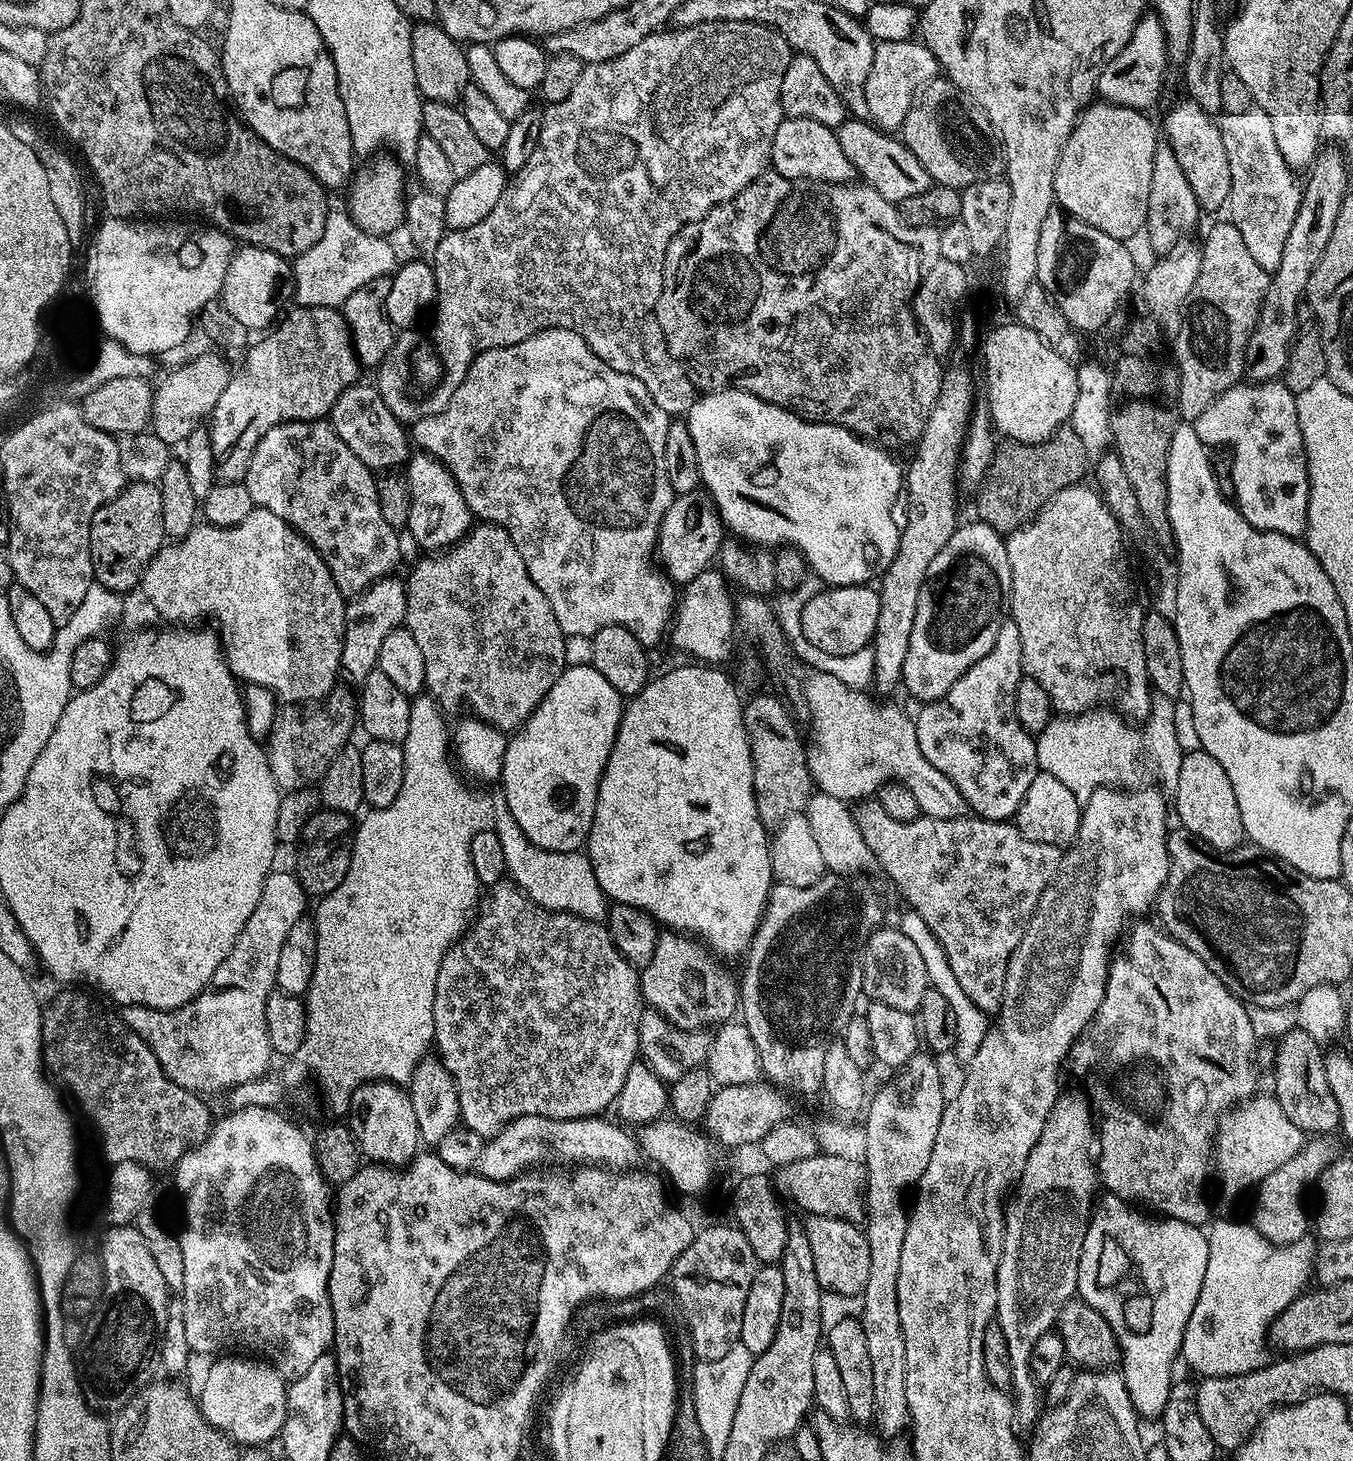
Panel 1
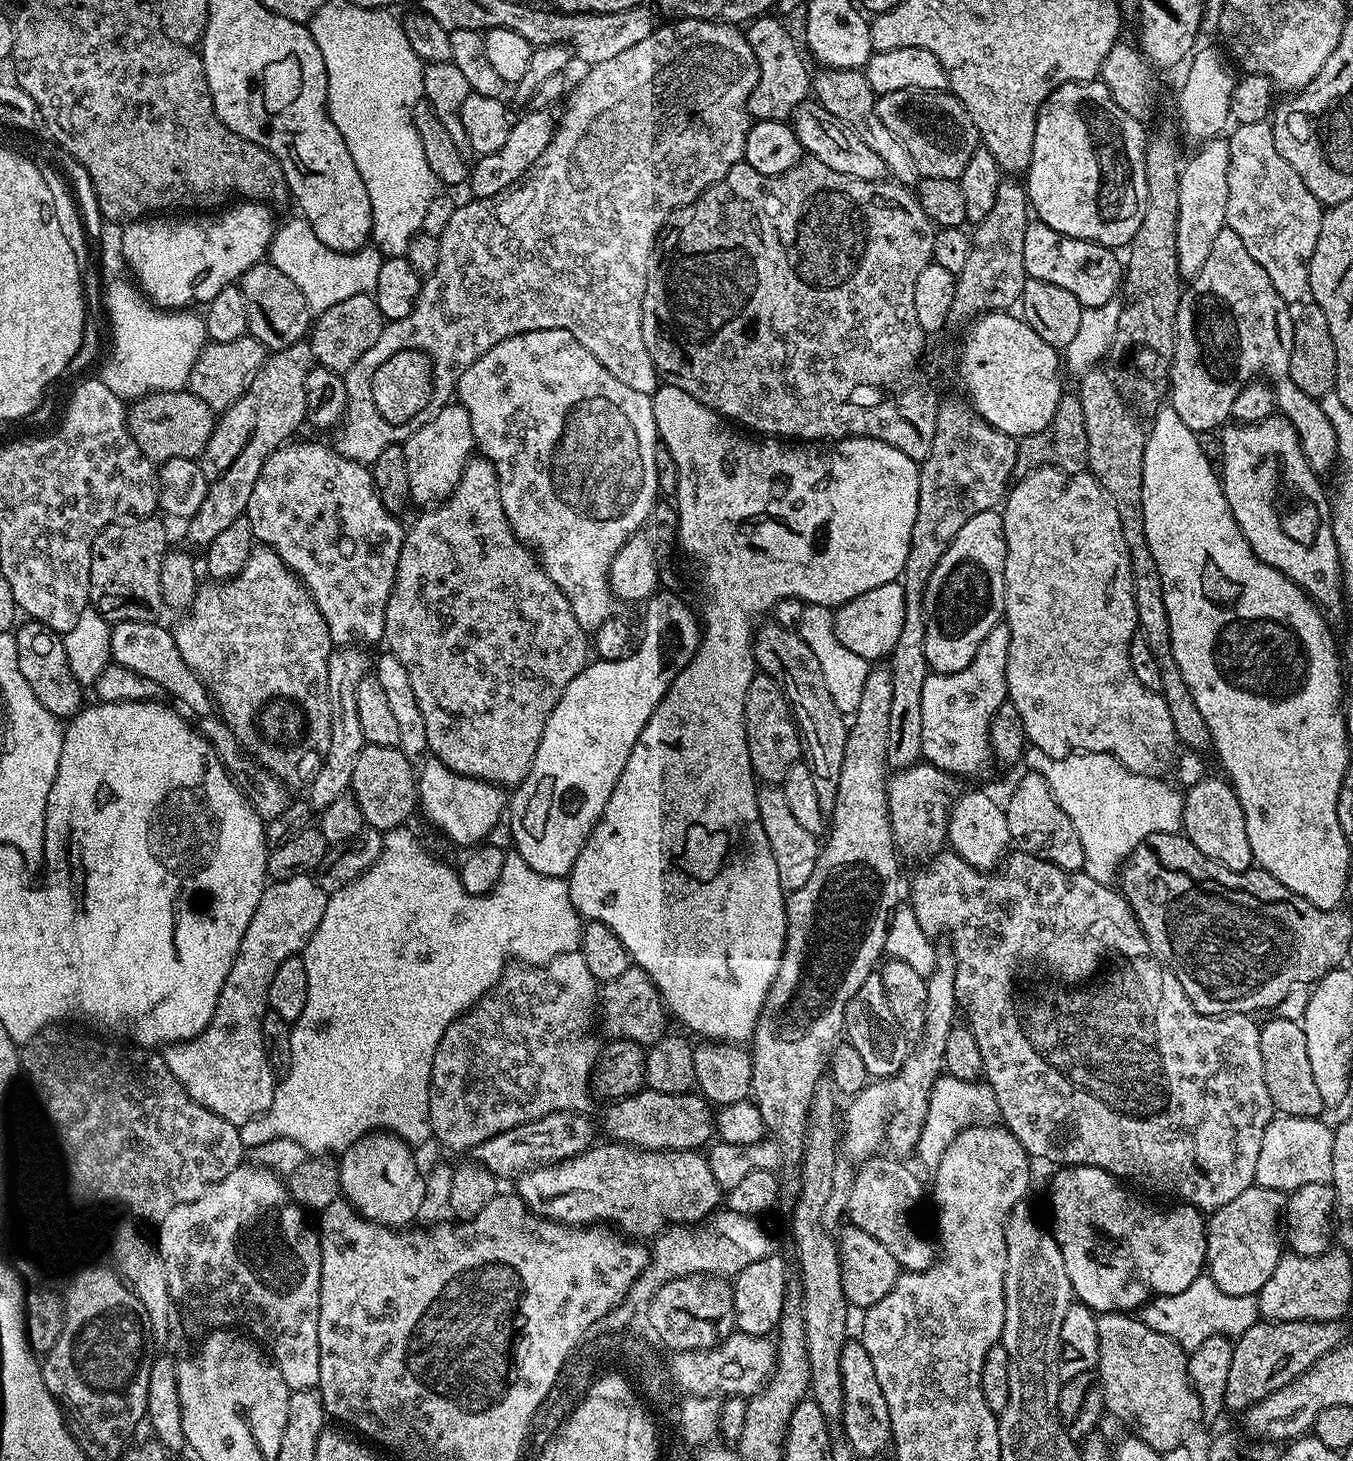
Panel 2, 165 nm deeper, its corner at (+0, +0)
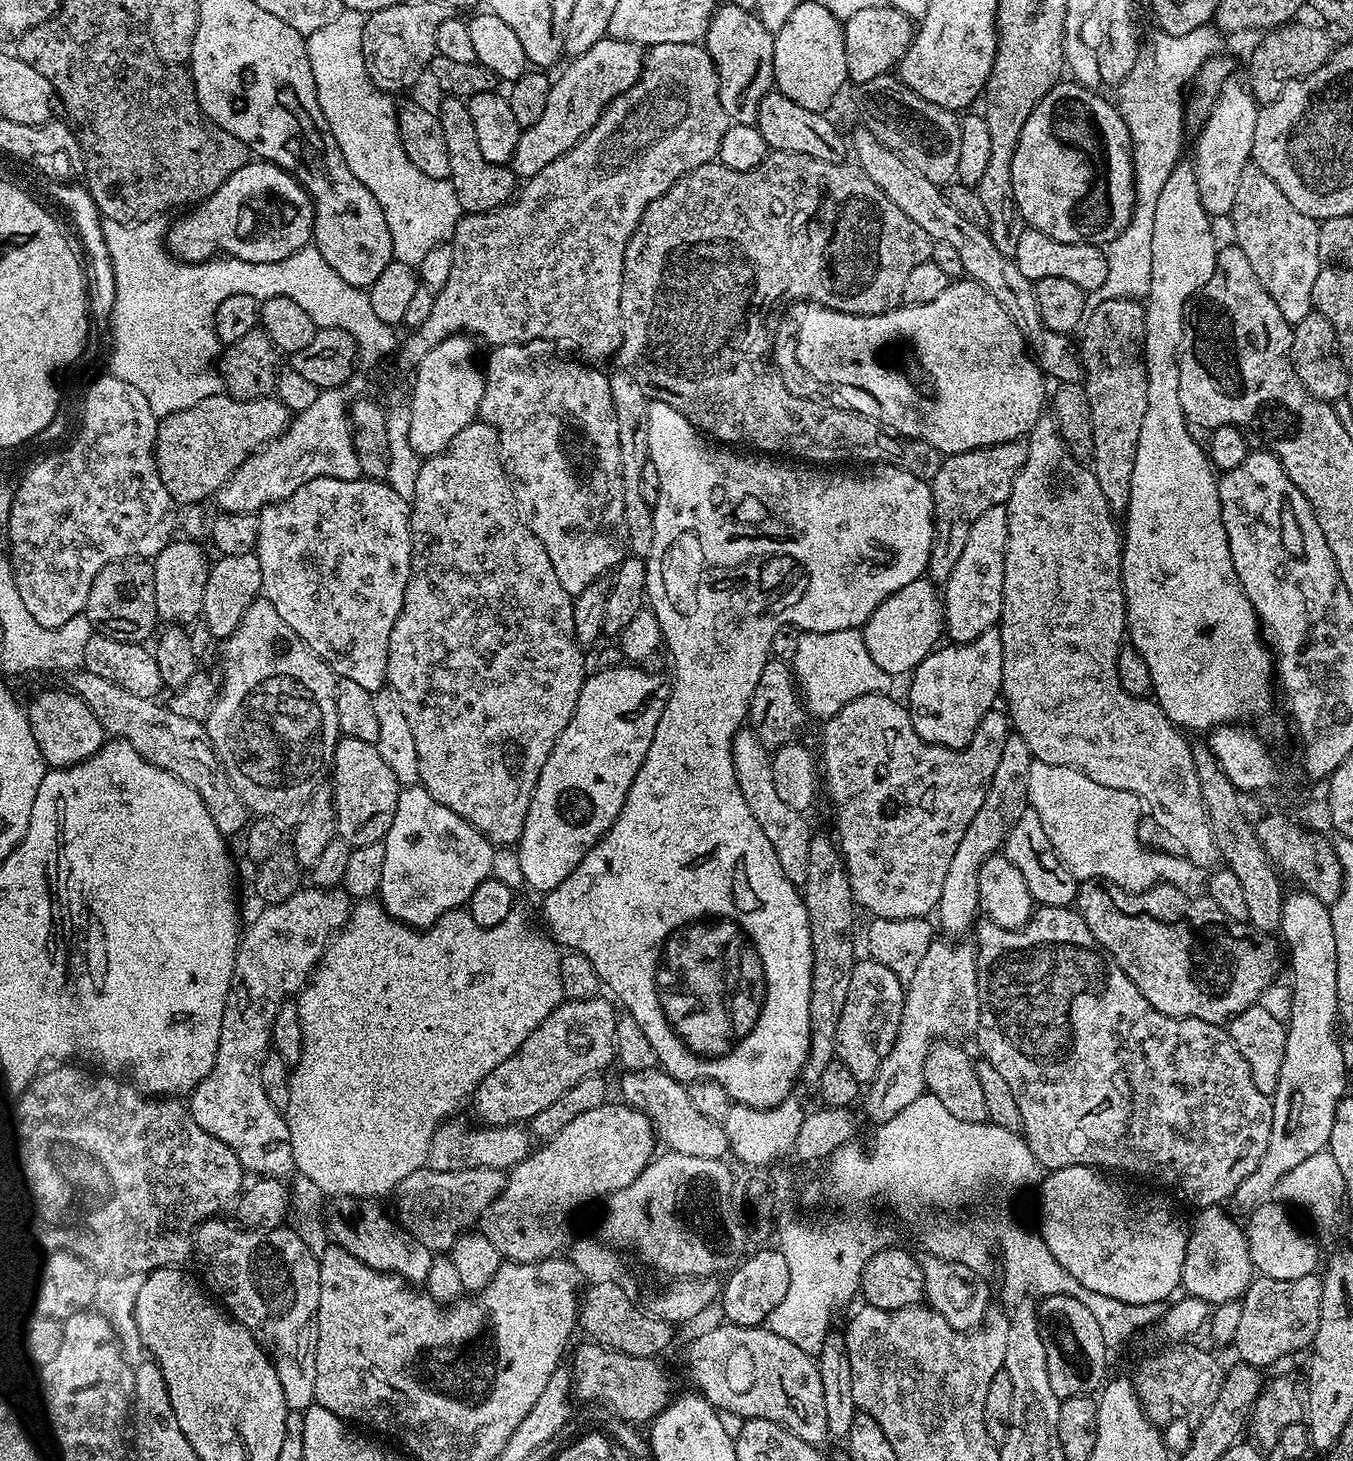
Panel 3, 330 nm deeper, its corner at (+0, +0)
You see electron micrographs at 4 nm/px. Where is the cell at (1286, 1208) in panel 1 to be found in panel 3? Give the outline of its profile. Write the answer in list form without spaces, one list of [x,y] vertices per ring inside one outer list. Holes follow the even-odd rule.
[[[1204,1206],[1199,1209],[1196,1221],[1190,1224],[1188,1232],[1188,1245],[1186,1246],[1186,1258],[1182,1262],[1182,1278],[1180,1283],[1183,1291],[1189,1297],[1202,1300],[1209,1306],[1215,1306],[1222,1302],[1240,1300],[1244,1291],[1248,1289],[1254,1279],[1254,1269],[1250,1250],[1248,1249],[1248,1238],[1243,1227],[1236,1225],[1236,1220],[1232,1216],[1224,1213],[1225,1209],[1220,1206]]]

